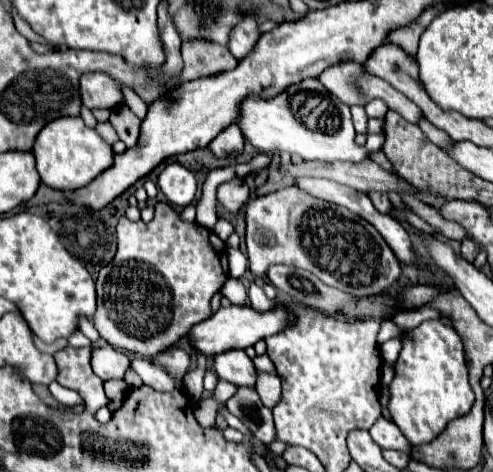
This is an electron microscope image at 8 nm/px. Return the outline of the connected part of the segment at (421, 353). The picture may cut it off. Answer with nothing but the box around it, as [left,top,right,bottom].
[390,320,474,446]

